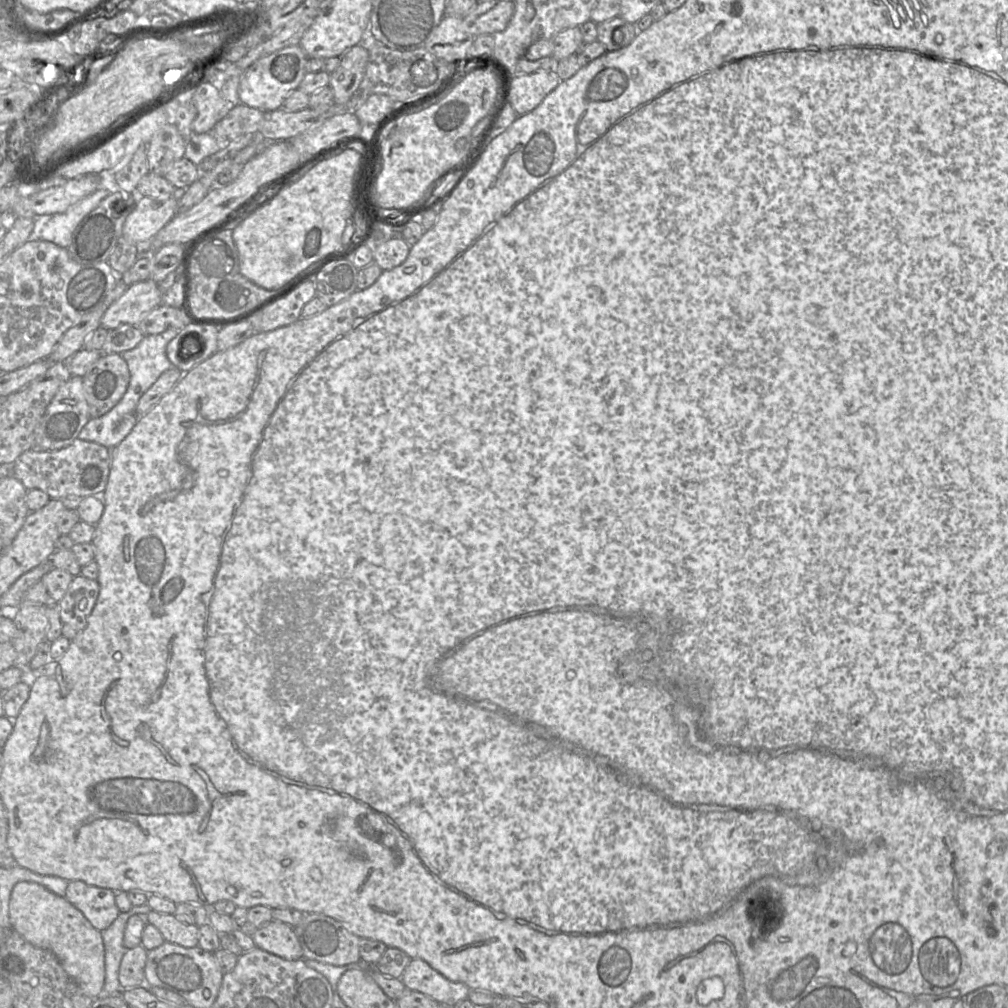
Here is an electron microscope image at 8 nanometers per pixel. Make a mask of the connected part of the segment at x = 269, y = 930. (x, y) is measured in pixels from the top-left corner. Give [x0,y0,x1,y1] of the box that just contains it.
[251,920,303,960]

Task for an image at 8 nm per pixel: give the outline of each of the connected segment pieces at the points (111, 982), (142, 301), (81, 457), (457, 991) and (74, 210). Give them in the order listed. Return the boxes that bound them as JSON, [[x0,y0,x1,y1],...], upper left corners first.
[[97,903,151,998],[101,279,162,330],[11,438,112,499],[401,958,470,1007],[40,189,109,248]]

